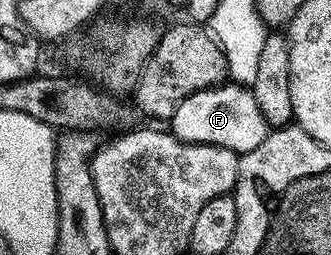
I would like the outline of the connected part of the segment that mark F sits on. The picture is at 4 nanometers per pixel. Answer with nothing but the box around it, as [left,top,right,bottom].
[171,84,271,154]

